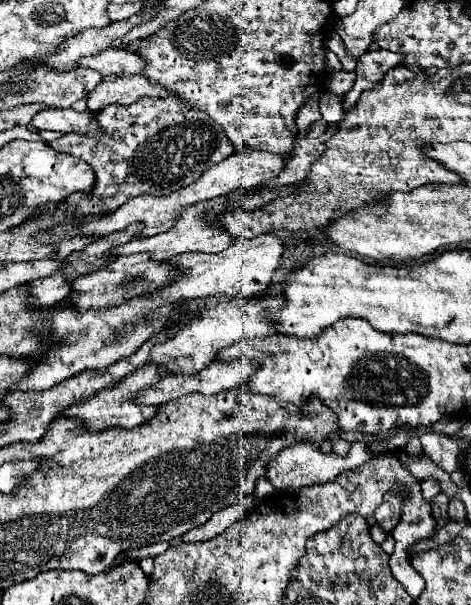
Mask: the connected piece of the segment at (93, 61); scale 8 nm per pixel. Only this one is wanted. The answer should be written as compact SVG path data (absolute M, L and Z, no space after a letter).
M123 48L105 50L105 54L97 58L87 58L85 68L93 68L103 76L133 76L145 72L145 62L141 56L125 52Z

